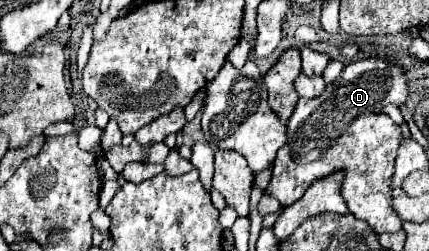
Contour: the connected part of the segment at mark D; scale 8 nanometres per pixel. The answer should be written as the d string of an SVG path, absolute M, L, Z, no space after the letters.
M362 59L362 61L352 61L344 67L340 77L326 87L326 91L320 97L314 99L300 99L290 121L288 121L288 131L286 131L286 145L278 151L276 163L272 169L272 179L268 183L266 193L276 197L284 207L294 203L296 199L302 197L304 189L308 189L314 181L320 181L332 173L342 171L342 187L340 193L350 209L350 213L362 221L366 221L376 233L396 233L402 227L402 221L396 217L396 213L390 207L390 177L394 171L394 159L398 145L402 141L400 127L386 117L382 111L384 105L406 105L408 101L408 75L406 71L386 59Z

